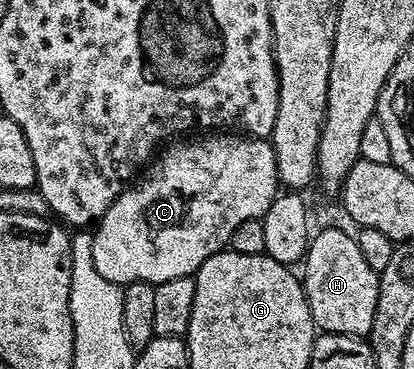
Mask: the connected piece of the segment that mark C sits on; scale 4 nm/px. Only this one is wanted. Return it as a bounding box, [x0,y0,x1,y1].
[92,133,281,285]

